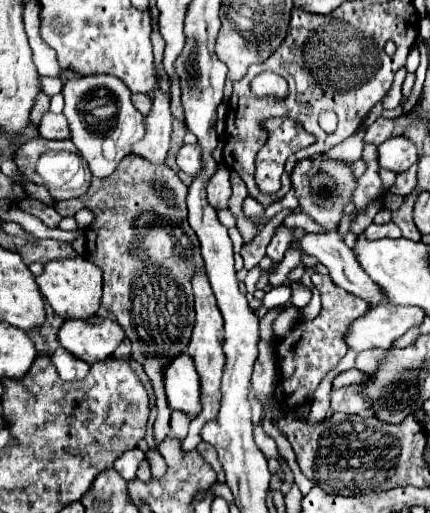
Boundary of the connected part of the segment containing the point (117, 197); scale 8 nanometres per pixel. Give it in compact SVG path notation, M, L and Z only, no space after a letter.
M128 155L112 173L112 177L106 177L104 181L94 177L84 197L56 203L56 211L62 217L68 217L68 209L82 209L82 207L88 207L96 213L96 219L88 229L90 241L86 243L86 257L104 271L102 305L110 313L114 313L126 337L132 341L132 357L144 365L148 377L154 383L156 409L158 409L158 417L154 423L156 443L160 443L170 429L170 407L162 387L162 367L168 363L168 359L172 359L178 353L184 353L188 347L194 325L194 293L190 281L204 267L198 237L188 225L186 193L188 187L170 167L152 165L140 155Z

